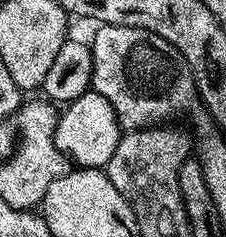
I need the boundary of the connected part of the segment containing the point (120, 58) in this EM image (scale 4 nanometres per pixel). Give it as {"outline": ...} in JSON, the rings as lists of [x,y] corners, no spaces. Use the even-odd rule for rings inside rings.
{"outline":[[[101,24],[90,39],[92,49],[91,91],[102,94],[116,111],[116,121],[124,132],[172,122],[176,112],[197,107],[196,83],[190,66],[170,42],[149,28],[127,24]]]}

